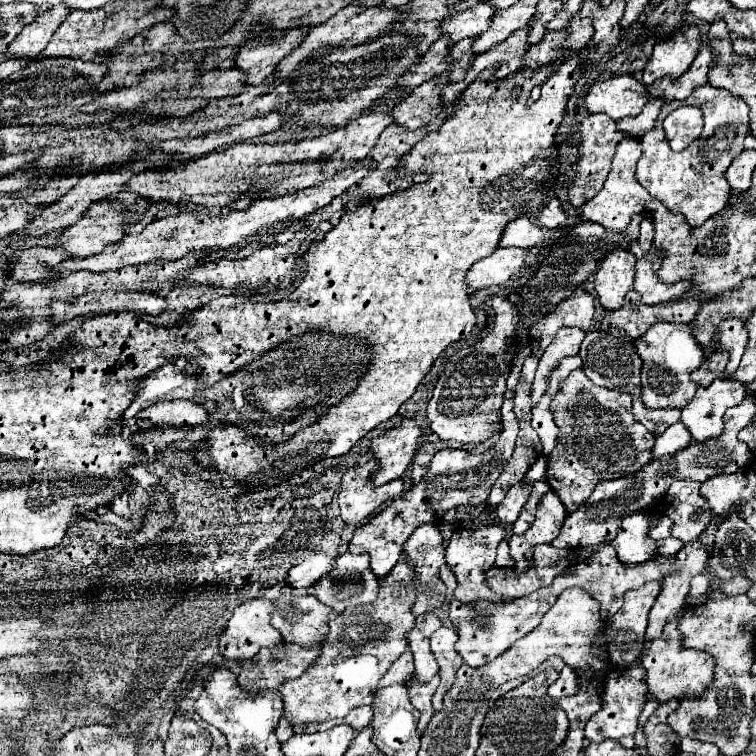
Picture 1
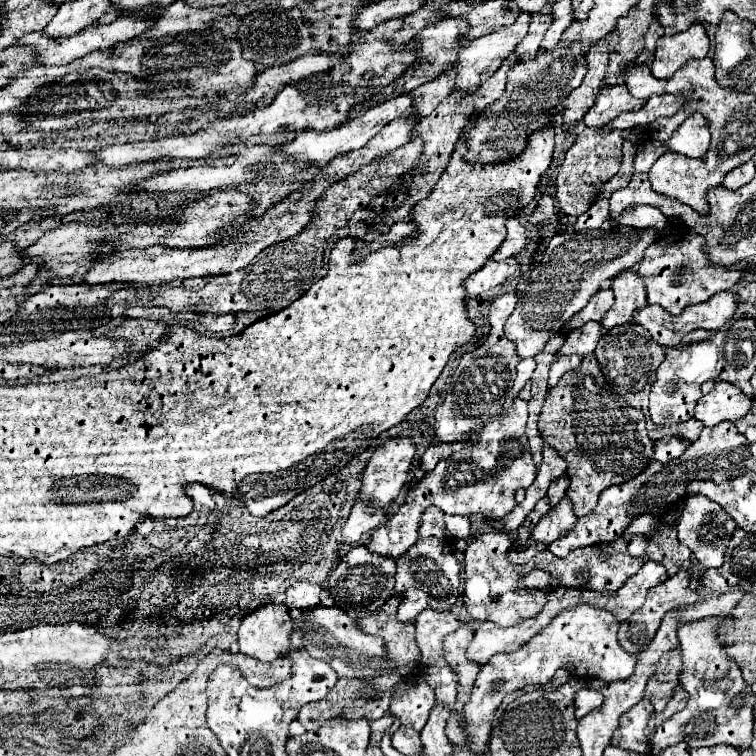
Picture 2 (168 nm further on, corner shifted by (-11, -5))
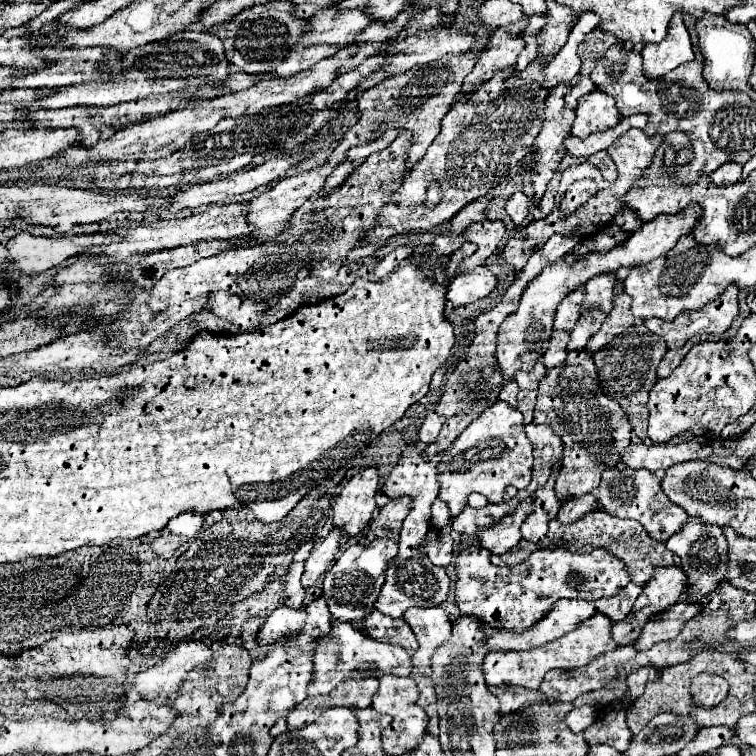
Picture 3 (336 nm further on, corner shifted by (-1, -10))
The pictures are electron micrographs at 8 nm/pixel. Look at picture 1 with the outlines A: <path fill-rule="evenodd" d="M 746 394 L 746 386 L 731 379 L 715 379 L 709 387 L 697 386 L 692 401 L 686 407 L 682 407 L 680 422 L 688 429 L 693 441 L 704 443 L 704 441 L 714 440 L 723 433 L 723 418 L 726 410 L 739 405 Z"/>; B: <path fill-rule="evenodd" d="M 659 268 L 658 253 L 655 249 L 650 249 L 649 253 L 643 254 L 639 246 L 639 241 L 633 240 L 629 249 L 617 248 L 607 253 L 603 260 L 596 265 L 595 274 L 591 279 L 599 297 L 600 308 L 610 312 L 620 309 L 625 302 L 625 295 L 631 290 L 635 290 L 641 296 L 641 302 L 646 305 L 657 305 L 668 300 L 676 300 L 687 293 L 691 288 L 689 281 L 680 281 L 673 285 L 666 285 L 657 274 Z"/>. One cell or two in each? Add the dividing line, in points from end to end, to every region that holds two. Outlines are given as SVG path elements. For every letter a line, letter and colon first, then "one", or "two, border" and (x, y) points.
A: one
B: two, border (629, 249), (635, 258), (632, 281), (633, 289)

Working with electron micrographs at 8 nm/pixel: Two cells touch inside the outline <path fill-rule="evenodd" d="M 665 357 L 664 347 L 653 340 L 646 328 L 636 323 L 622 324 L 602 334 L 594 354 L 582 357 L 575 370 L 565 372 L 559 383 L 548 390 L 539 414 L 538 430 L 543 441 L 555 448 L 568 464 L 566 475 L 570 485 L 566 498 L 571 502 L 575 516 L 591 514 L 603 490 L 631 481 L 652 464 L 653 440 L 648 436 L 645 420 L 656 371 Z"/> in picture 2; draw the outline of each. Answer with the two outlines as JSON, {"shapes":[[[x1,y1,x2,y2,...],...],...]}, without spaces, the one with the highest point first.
{"shapes":[[[636,323,622,324,602,334,594,355,607,382,616,394,620,394,629,406,642,410,647,419,648,401,652,384,656,381,656,371,663,363,666,353,664,347,653,340,646,328]],[[594,354,582,357,581,364,575,370,565,372,559,383,548,390,544,402,539,414,538,430,543,441,555,448,568,464,566,475,570,478,570,485,566,498,571,502,575,516,591,514,603,490,631,481,652,464,653,440,645,428,645,413,629,406,623,396,614,392]]]}

